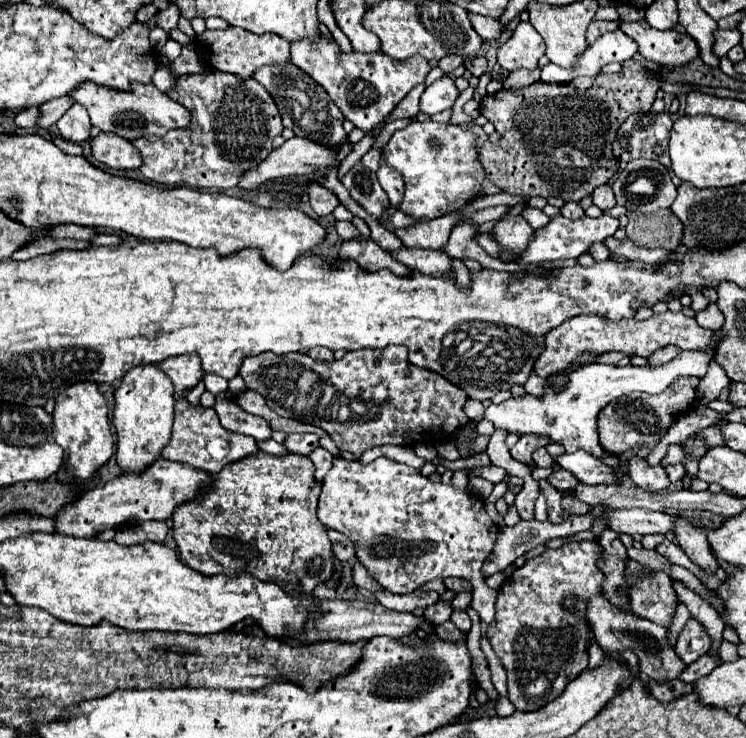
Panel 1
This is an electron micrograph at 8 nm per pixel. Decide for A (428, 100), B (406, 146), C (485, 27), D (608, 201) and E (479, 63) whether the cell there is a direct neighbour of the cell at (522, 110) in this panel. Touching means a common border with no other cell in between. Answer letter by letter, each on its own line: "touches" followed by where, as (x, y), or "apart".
A: apart
B: touches (482, 165)
C: apart
D: touches (600, 186)
E: apart

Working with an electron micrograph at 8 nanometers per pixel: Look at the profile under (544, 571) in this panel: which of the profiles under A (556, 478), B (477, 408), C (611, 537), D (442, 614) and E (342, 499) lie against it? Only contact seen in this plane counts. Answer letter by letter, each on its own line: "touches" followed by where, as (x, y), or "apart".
A: apart
B: apart
C: touches (600, 568)
D: apart
E: touches (495, 608)

